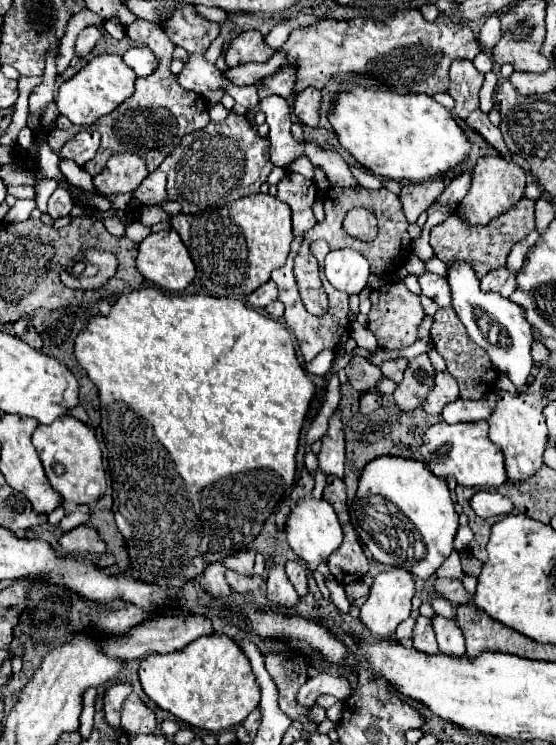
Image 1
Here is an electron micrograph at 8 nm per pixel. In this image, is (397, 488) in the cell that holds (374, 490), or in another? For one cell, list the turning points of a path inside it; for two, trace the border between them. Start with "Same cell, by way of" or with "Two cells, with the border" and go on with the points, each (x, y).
Same cell, by way of (384, 484)

